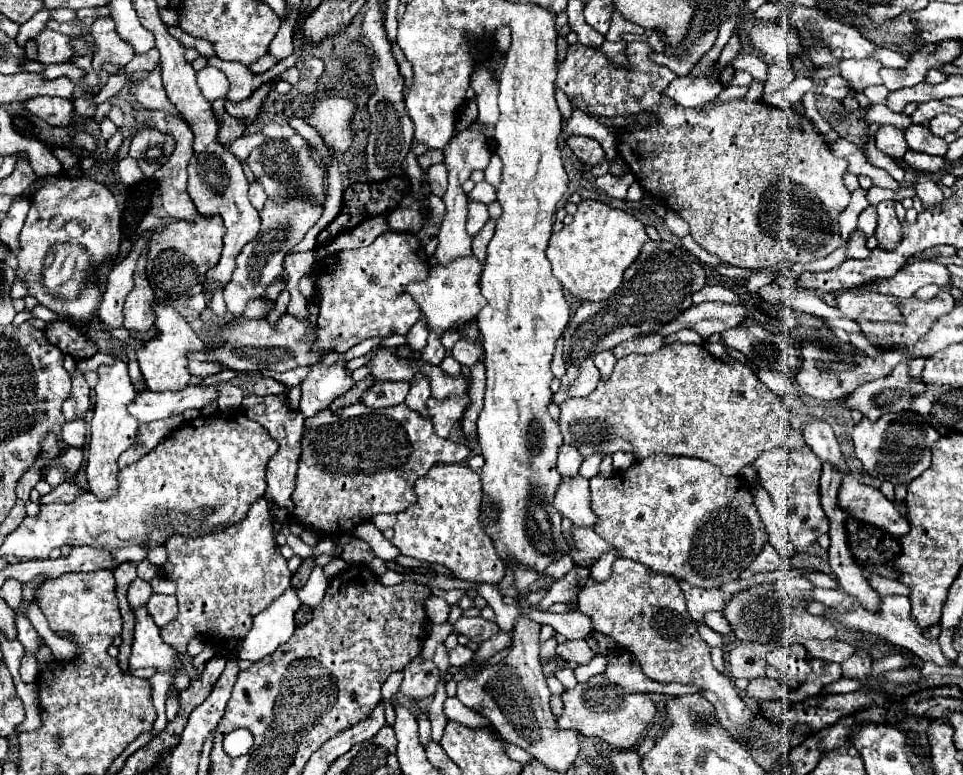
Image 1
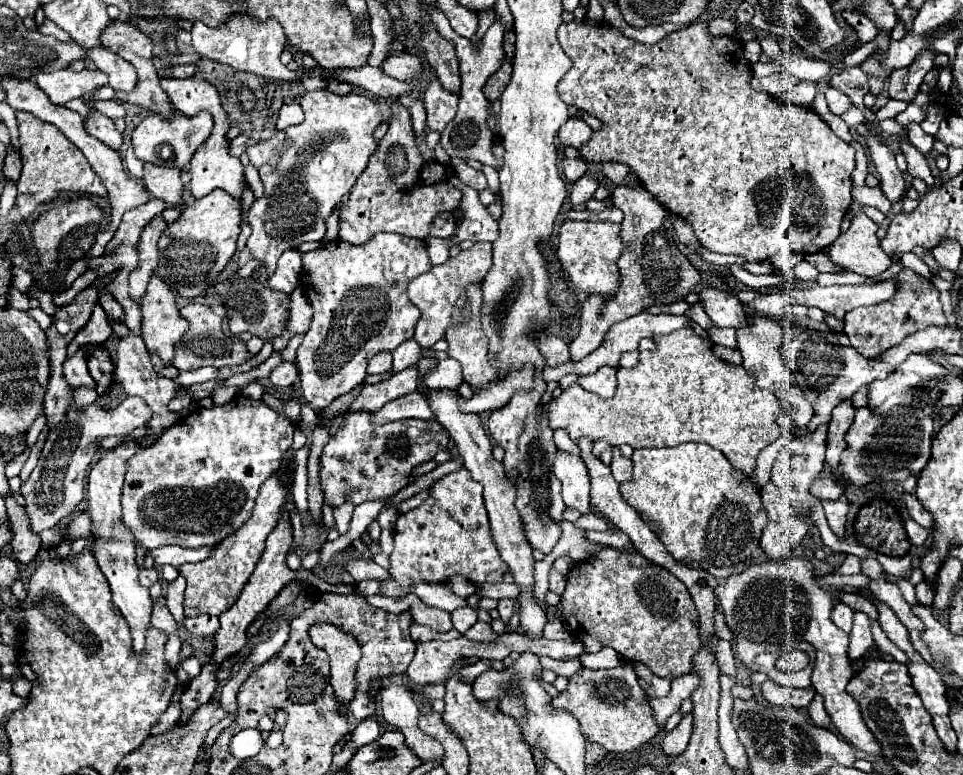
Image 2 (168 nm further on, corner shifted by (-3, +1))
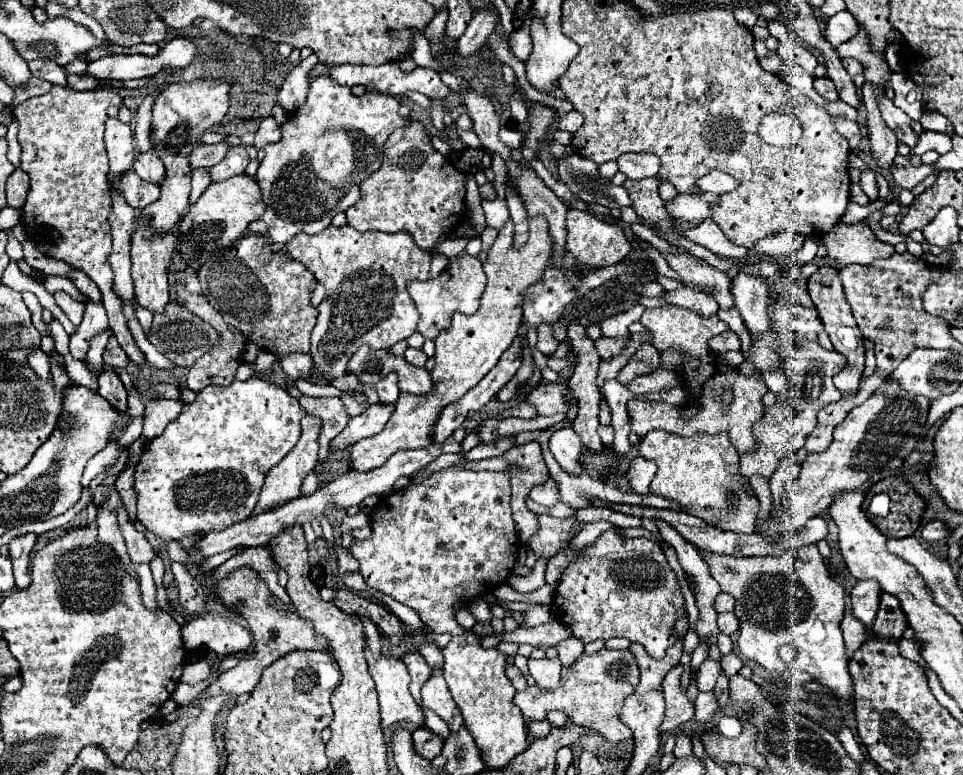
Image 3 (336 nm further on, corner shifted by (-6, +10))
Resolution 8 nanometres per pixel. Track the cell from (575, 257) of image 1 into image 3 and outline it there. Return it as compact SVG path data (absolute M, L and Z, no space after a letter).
M569 209L567 211L567 251L585 267L601 269L623 261L633 251L633 245L629 243L629 239L625 237L619 225L607 223L589 211Z

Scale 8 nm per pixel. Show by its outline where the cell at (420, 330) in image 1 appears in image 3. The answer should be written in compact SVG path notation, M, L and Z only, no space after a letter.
M389 373L385 379L381 379L377 385L375 385L377 393L379 393L379 403L383 405L393 405L397 403L397 397L399 397L399 387L397 387L397 377L395 373Z

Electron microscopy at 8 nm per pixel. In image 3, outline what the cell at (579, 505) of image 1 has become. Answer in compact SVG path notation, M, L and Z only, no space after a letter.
M567 425L563 429L553 431L551 439L549 439L549 449L553 453L553 457L557 459L557 463L573 475L581 475L585 473L585 469L579 465L579 457L583 453L583 443L579 439L579 435L575 433L573 425Z

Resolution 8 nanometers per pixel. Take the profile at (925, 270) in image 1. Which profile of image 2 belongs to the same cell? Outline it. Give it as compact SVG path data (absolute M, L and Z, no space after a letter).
M882 280L860 286L828 286L794 290L794 298L806 306L818 306L826 314L844 320L846 312L858 306L880 304L896 294L896 280Z

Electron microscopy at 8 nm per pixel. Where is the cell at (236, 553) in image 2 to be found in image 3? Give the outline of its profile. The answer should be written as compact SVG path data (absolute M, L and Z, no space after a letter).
M305 415L301 419L301 439L297 441L297 445L287 453L285 459L281 459L281 463L277 463L269 473L267 473L267 479L265 479L265 485L263 485L263 491L259 495L259 503L257 503L257 509L255 513L263 513L271 507L281 507L285 505L287 501L295 499L301 495L301 483L305 479L305 475L317 465L319 457L319 433L321 433L321 419L319 417L311 417L311 415Z

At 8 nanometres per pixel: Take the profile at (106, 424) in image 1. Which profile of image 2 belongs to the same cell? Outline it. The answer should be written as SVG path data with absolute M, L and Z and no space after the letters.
M124 436L118 446L110 450L100 450L98 462L92 466L88 474L88 512L92 512L92 532L98 536L94 542L94 556L98 560L98 566L102 574L106 576L110 590L112 590L112 602L122 612L122 616L128 620L128 626L132 630L132 648L134 652L142 652L146 648L146 632L150 630L150 618L152 618L152 600L148 594L148 588L140 586L138 582L138 564L134 562L134 544L132 536L120 522L120 496L122 496L122 484L124 484L124 472L126 472L126 460L136 454L140 448L140 438Z

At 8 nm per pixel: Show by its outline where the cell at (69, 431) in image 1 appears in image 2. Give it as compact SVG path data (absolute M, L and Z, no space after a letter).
M80 388L74 392L74 404L80 410L84 410L88 404L96 402L96 398L98 398L98 394L94 390L88 390L88 388Z

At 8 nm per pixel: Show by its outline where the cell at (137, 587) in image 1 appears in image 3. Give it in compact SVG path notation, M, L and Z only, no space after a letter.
M127 509L119 511L119 527L123 531L123 539L127 543L127 553L129 553L131 561L133 563L151 563L155 559L155 551L151 549L151 545L143 537L143 533L139 533L133 527Z

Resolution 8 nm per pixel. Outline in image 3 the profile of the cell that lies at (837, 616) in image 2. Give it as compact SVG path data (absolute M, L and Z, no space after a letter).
M851 613L845 615L843 623L841 623L841 631L843 631L843 639L845 639L845 647L849 651L857 651L861 647L861 643L865 643L867 639L873 637L871 627L863 625L859 619L855 619Z

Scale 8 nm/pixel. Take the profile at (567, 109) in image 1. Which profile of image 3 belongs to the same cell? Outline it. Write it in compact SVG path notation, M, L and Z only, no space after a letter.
M569 111L569 113L561 115L557 121L557 127L561 131L569 131L569 133L575 133L581 125L583 125L583 115L579 115L577 111Z

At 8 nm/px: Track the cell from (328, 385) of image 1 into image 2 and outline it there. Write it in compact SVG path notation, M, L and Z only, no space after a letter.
M376 234L372 240L360 246L334 240L314 252L302 254L302 262L304 262L302 290L312 304L314 316L310 330L306 332L304 342L298 348L296 364L300 368L300 388L304 400L312 404L316 410L322 410L334 398L348 394L354 386L364 382L366 364L376 352L394 350L398 348L398 344L414 336L420 310L408 300L406 286L416 276L428 272L432 264L426 254L426 242L402 234Z

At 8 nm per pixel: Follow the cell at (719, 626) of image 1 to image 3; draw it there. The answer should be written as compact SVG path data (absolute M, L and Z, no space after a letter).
M721 613L717 619L717 625L725 635L733 635L735 631L739 631L739 619L735 617L735 613Z

